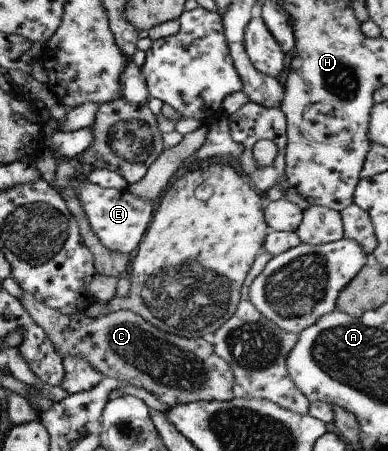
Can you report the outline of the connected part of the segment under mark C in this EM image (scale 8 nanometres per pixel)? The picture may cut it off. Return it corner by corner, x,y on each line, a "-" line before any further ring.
23,291
20,302
33,321
48,335
61,359
81,356
103,376
118,379
123,385
145,388
169,407
199,400
225,401
234,398
232,387
235,376
231,366
215,353
214,347
204,338
184,338
164,332
130,309
109,311
93,318
86,316
84,312
67,315
47,307
30,291

